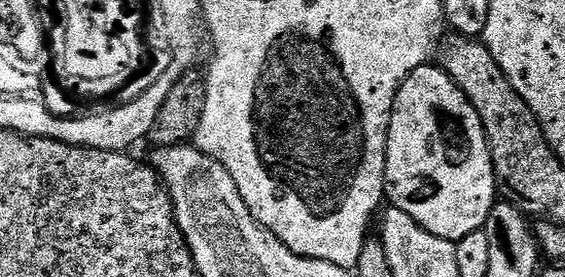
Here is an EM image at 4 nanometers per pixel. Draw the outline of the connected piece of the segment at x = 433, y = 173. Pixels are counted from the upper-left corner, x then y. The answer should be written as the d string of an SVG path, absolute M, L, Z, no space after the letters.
M429 62L414 70L406 82L402 82L392 107L384 175L387 203L410 214L410 218L414 218L414 222L418 222L430 234L455 242L466 238L466 234L483 229L492 205L497 203L496 192L496 171L492 165L488 139L478 118L478 110L474 110L470 98L466 98L459 86L444 73L444 69L435 63Z

